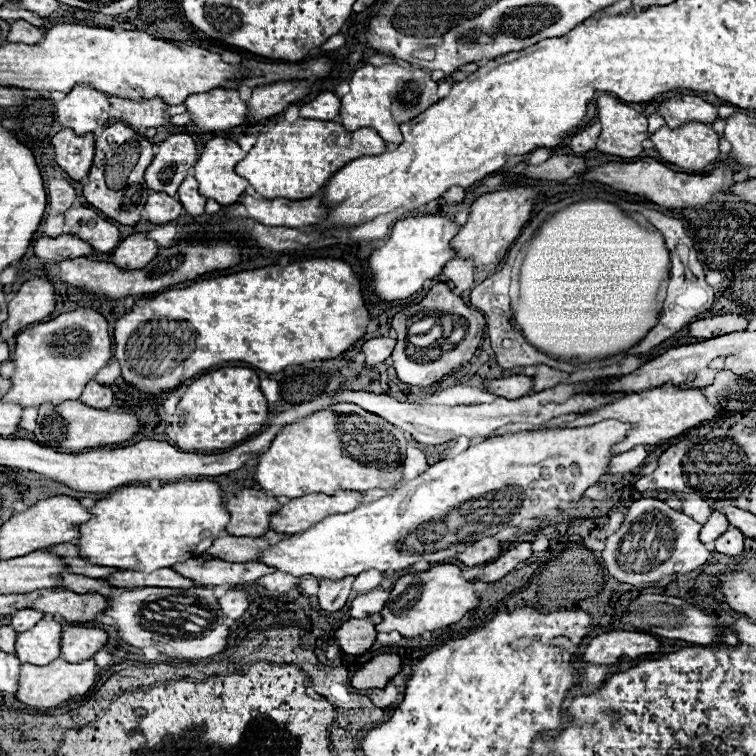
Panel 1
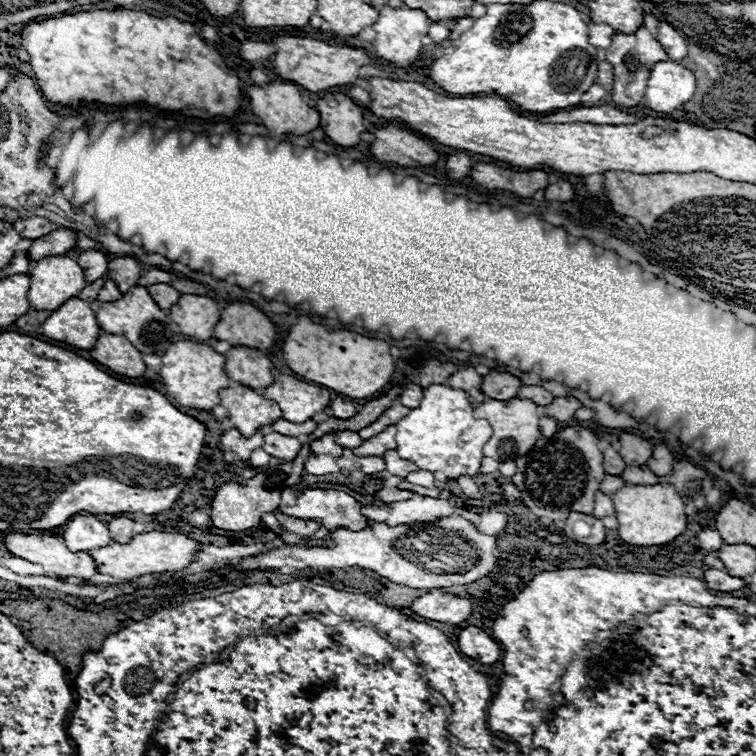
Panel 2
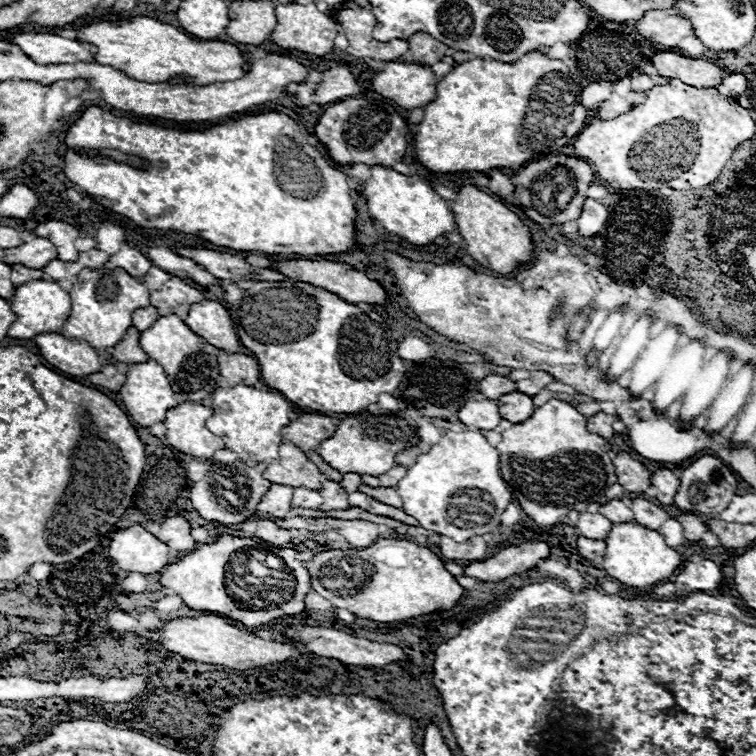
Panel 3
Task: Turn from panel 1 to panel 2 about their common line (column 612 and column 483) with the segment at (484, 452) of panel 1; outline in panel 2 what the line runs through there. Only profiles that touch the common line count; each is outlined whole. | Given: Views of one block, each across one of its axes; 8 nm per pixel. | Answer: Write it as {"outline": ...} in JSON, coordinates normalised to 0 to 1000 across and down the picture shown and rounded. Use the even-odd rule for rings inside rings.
{"outline":[[[569,508],[561,513],[561,524],[553,540],[545,540],[534,556],[526,556],[524,598],[534,608],[545,608],[556,622],[585,624],[590,632],[603,635],[606,630],[627,630],[635,624],[640,606],[638,590],[648,582],[651,566],[643,556],[624,550],[624,534],[614,516],[603,516],[585,508]]]}

